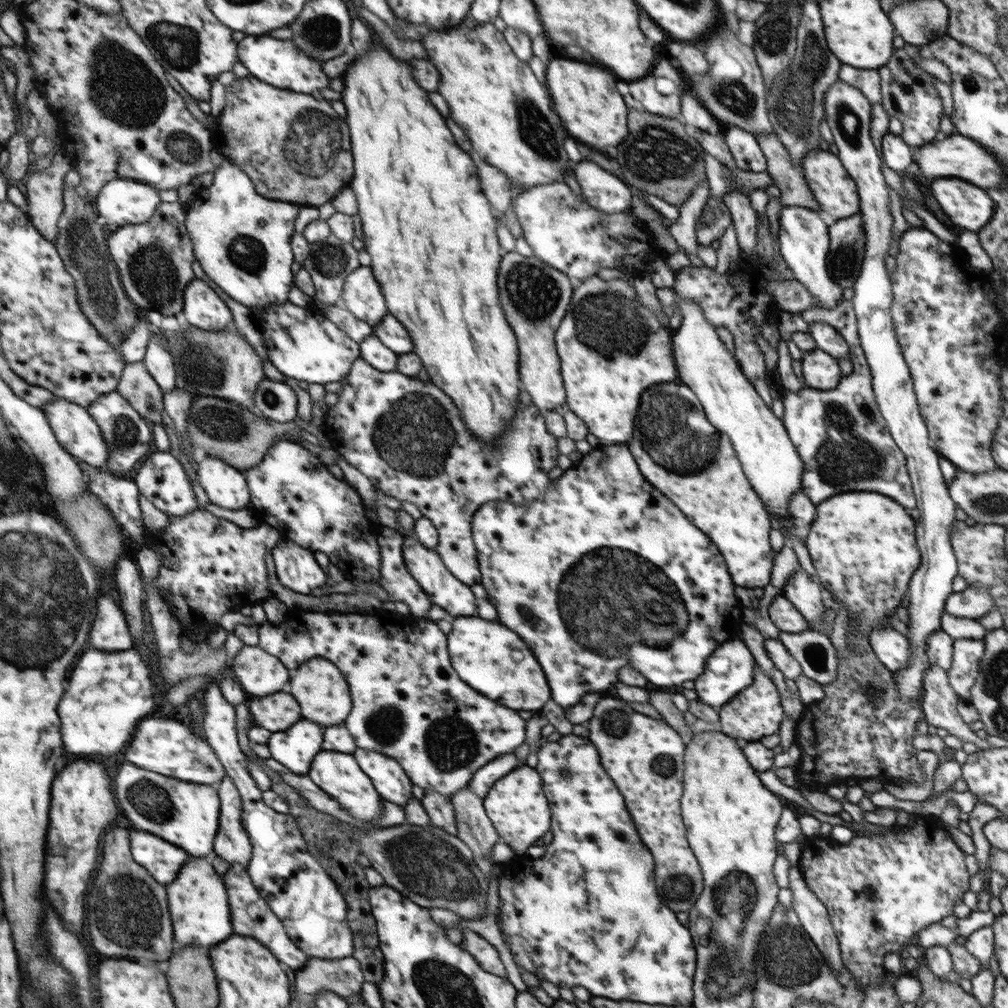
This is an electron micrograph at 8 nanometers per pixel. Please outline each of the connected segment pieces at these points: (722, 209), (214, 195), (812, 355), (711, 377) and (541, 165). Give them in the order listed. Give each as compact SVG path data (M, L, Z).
M708 198L700 220L696 224L696 237L699 245L711 246L719 240L728 227L733 226L729 209L722 198Z
M224 159L214 173L212 184L199 189L195 200L188 206L186 228L193 238L197 260L204 272L236 302L247 307L265 307L272 303L285 303L294 282L292 274L293 250L291 239L295 234L296 218L300 206L263 198L257 193L252 178L239 165Z
M818 348L804 352L802 370L805 386L818 390L836 388L843 377L838 360Z
M677 292L675 299L683 312L682 325L671 336L680 380L697 396L711 424L731 440L748 483L758 493L775 527L793 528L804 542L804 533L791 519L789 504L794 493L803 488L802 474L805 468L783 419L774 415L771 407L746 378L734 355L720 341L715 326L708 324L704 318L701 308L691 300L684 300Z
M468 15L459 26L428 32L424 48L440 72L438 92L450 104L450 118L466 132L484 162L509 176L512 186L527 188L556 181L570 160L562 146L562 124L552 108L552 98L527 62L522 62L493 22L480 24Z

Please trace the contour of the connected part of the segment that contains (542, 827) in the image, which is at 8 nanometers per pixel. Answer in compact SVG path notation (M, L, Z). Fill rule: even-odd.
M522 764L510 774L493 783L483 799L483 806L500 838L508 843L516 855L525 855L526 849L550 830L549 800L544 794L541 776L535 768Z

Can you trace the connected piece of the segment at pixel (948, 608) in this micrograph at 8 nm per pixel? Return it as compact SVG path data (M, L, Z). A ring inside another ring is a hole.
M968 587L961 593L952 593L945 602L945 611L956 618L980 619L995 606L985 588Z

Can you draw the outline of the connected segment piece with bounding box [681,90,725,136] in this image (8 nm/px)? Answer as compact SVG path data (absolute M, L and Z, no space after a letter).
M686 90L684 96L681 95L681 100L681 114L686 119L687 127L690 126L690 129L697 131L706 131L714 136L720 134L720 130L724 131L725 127L712 118L712 113L698 102L698 98L692 92Z

